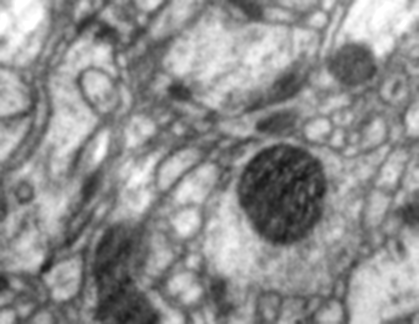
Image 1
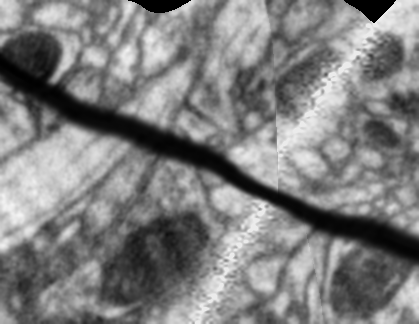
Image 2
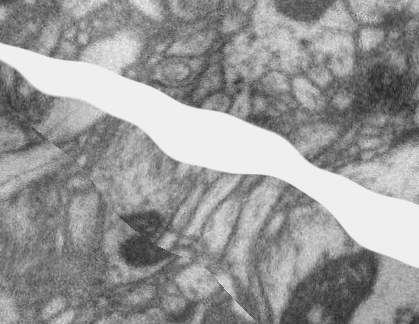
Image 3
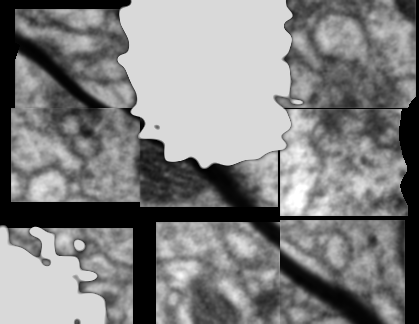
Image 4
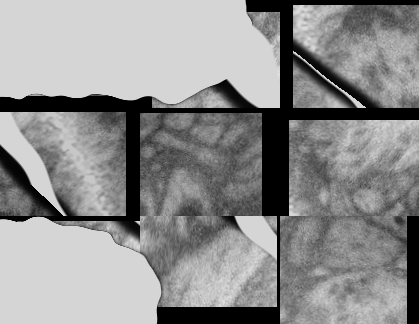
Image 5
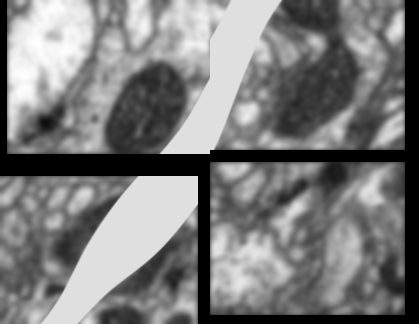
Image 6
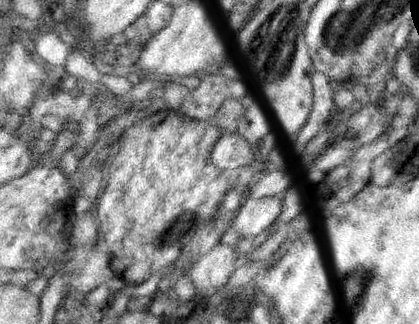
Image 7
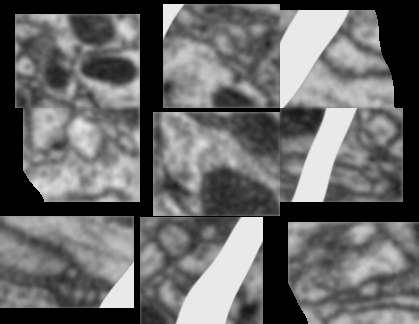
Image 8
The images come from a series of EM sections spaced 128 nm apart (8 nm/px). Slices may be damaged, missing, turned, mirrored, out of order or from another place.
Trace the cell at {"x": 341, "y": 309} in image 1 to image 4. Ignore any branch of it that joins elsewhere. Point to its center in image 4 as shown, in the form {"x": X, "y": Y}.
{"x": 61, "y": 241}

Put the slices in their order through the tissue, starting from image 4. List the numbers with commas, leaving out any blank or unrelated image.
4, 1, 6, 8, 2, 3, 7, 5

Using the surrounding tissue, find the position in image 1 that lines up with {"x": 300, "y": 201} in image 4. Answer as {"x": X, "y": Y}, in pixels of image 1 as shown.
{"x": 294, "y": 30}

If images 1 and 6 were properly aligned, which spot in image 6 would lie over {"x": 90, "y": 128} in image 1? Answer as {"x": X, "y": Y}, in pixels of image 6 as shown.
{"x": 363, "y": 183}

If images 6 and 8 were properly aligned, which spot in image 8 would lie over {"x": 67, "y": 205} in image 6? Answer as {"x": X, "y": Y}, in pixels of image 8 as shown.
{"x": 384, "y": 137}

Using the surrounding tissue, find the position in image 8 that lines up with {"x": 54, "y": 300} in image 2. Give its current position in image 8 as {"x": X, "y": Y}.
{"x": 185, "y": 133}

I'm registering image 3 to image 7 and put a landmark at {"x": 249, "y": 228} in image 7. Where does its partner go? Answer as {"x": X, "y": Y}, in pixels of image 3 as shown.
{"x": 223, "y": 218}

